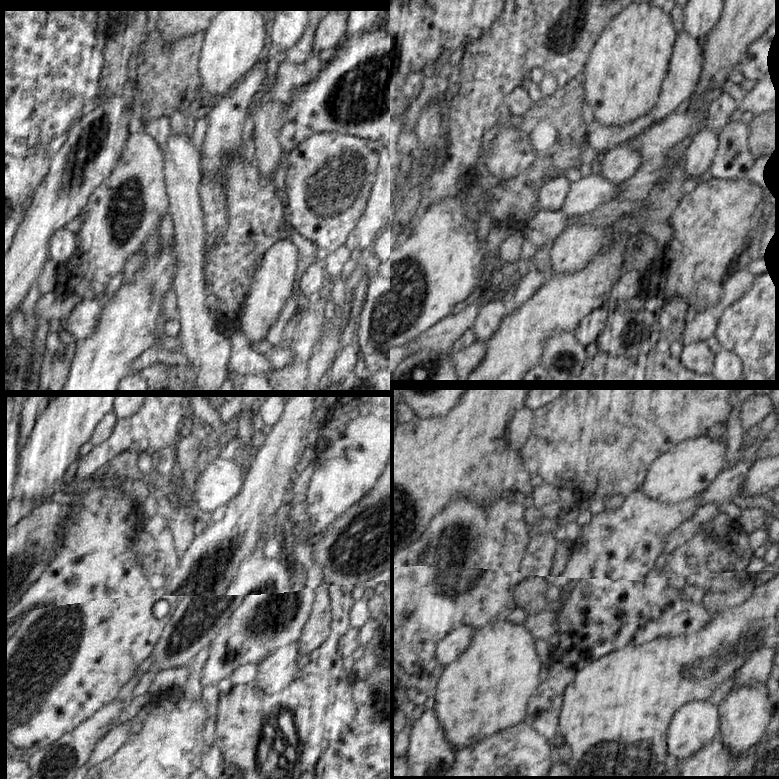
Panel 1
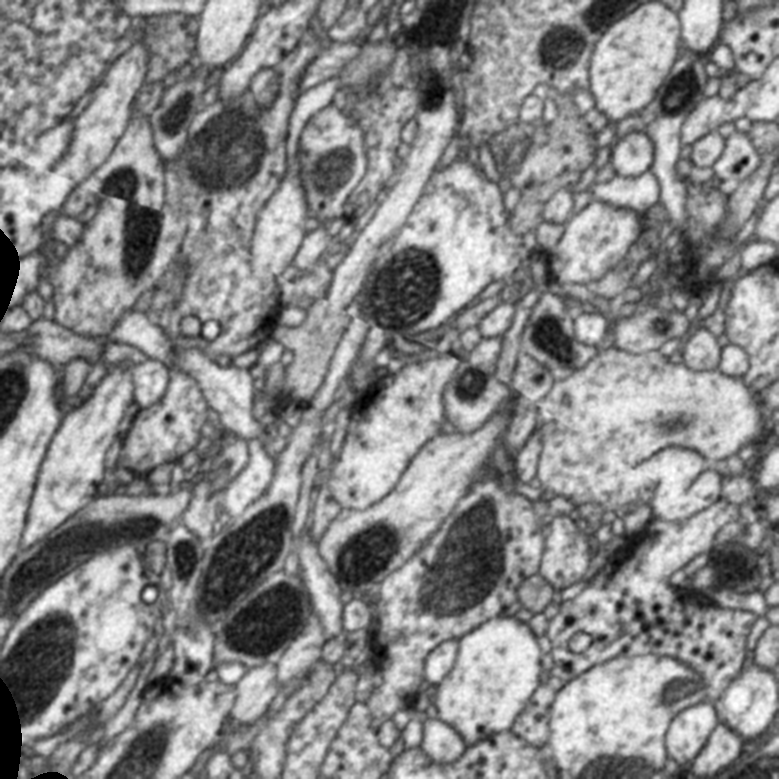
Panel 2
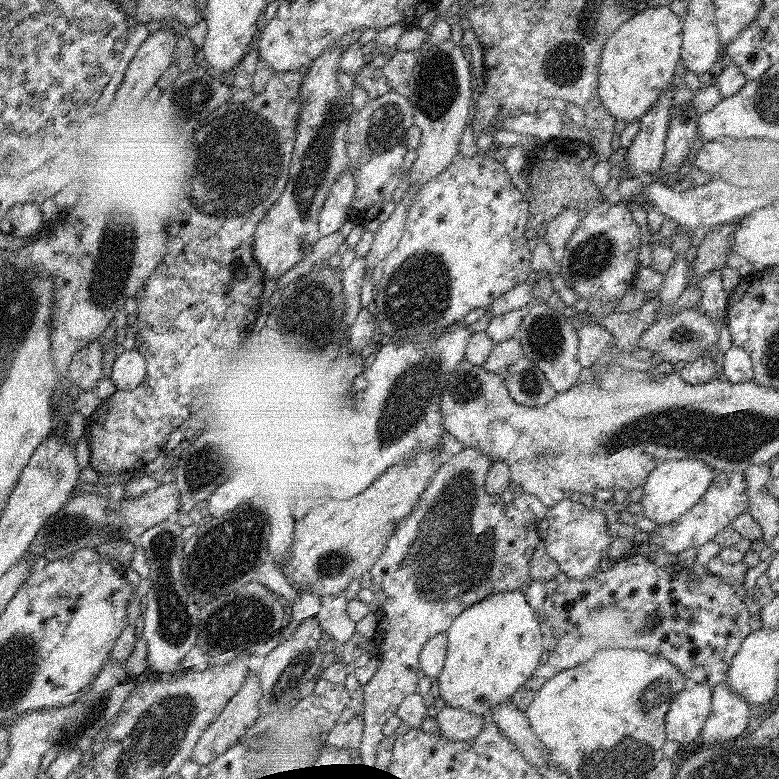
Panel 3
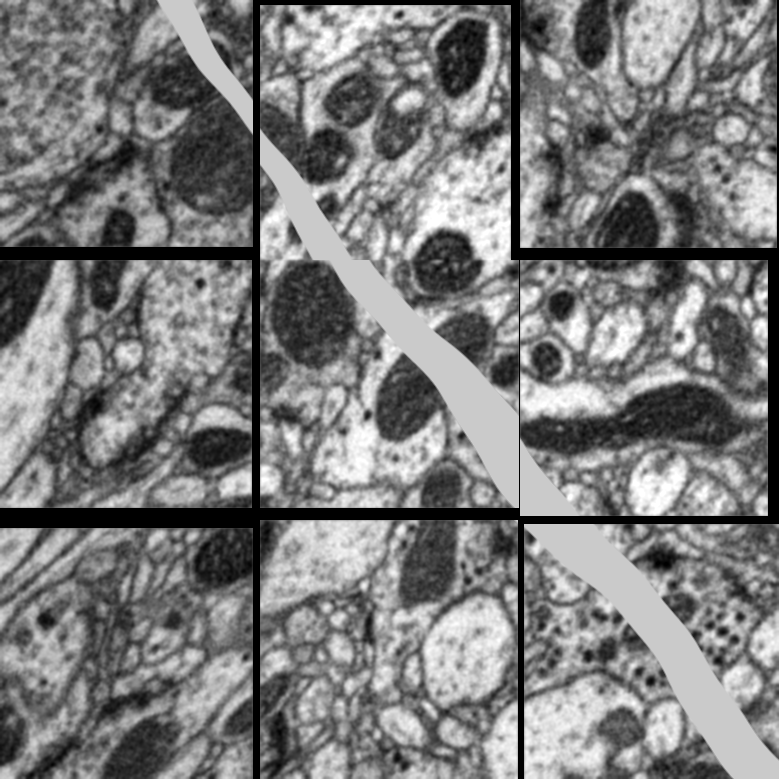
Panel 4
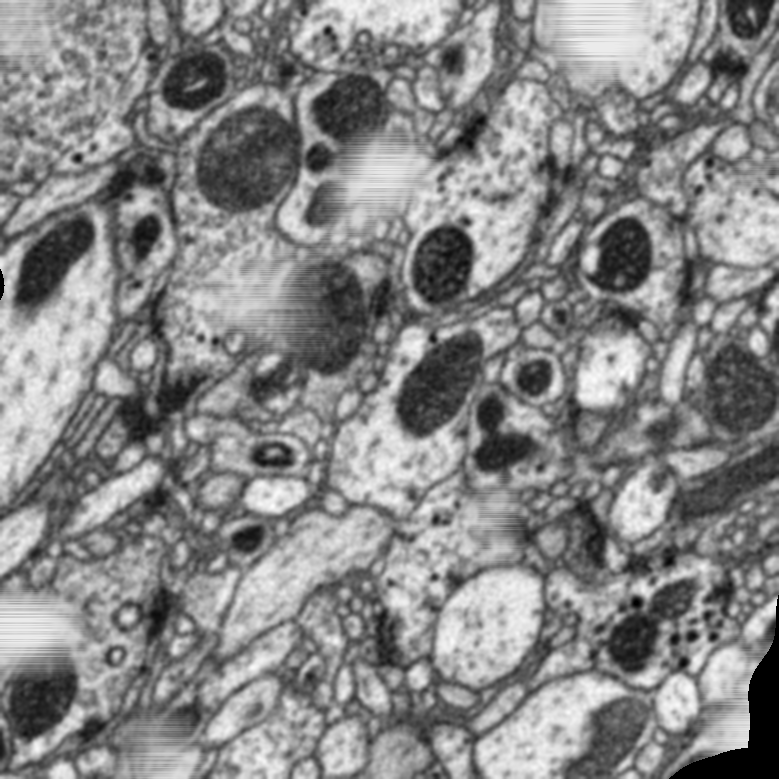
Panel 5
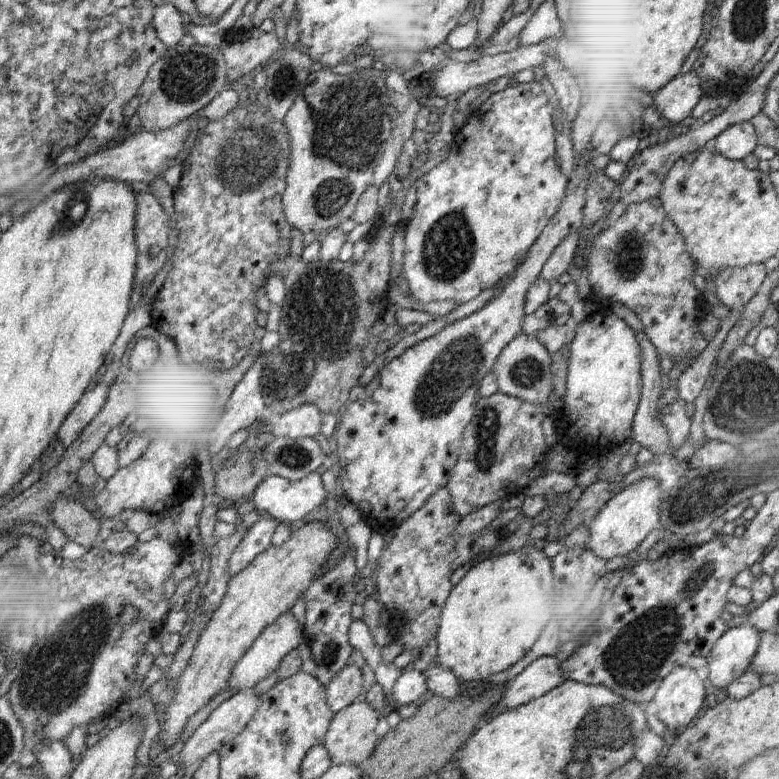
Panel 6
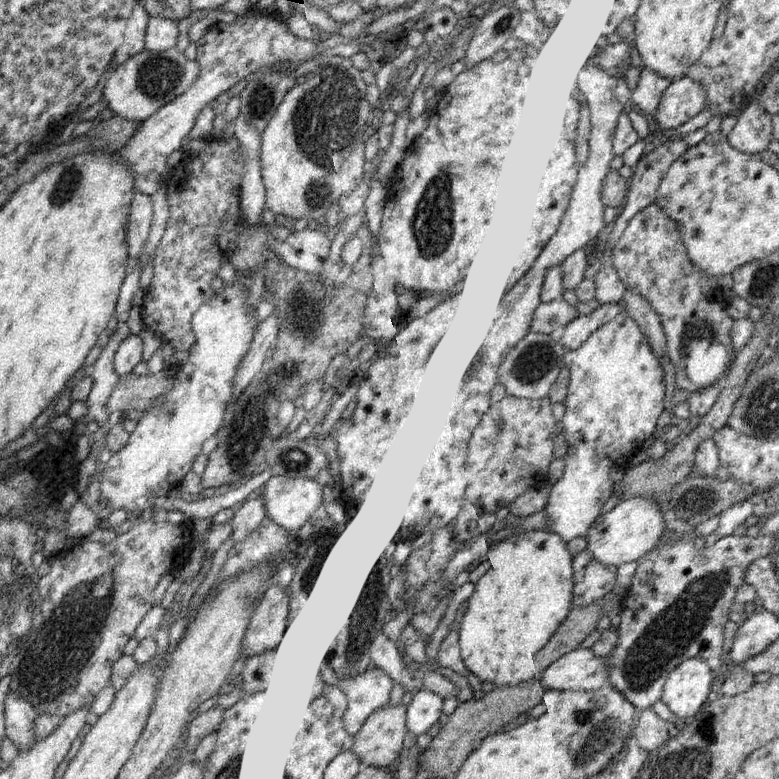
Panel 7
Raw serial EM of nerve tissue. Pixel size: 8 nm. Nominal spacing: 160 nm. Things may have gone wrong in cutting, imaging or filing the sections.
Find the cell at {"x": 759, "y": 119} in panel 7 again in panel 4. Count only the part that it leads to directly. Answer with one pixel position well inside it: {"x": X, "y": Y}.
{"x": 732, "y": 129}

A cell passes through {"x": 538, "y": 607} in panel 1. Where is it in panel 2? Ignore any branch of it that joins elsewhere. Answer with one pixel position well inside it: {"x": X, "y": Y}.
{"x": 536, "y": 595}

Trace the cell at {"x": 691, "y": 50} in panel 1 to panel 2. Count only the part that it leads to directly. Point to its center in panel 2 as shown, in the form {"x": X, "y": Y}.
{"x": 684, "y": 88}

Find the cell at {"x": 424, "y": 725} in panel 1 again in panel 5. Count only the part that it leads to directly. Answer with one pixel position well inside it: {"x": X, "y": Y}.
{"x": 505, "y": 703}

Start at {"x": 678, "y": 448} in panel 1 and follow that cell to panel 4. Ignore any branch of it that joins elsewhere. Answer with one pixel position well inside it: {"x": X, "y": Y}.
{"x": 655, "y": 485}

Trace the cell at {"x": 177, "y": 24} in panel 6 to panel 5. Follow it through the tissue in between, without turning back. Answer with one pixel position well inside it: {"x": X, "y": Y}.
{"x": 160, "y": 24}

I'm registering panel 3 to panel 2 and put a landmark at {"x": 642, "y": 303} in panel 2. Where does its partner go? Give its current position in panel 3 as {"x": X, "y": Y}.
{"x": 644, "y": 315}

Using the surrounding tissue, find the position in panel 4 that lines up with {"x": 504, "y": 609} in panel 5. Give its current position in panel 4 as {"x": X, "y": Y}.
{"x": 486, "y": 621}

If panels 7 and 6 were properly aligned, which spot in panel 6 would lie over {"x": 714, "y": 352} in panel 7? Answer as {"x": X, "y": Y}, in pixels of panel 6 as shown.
{"x": 698, "y": 353}

